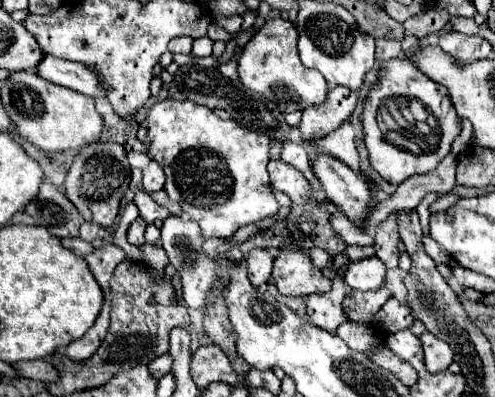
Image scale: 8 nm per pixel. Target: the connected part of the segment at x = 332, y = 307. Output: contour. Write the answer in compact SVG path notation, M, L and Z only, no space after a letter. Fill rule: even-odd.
M336 275L332 278L332 288L328 293L304 297L306 317L312 325L318 325L326 331L336 331L338 325L348 321L344 307L342 307L342 301L346 295L345 285L345 278Z

